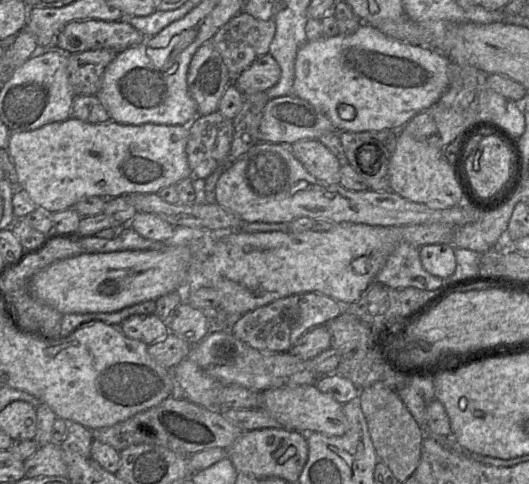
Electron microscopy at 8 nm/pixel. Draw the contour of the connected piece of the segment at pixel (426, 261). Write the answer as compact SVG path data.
M429 244L419 248L423 268L433 276L448 280L456 269L455 248L451 244Z

